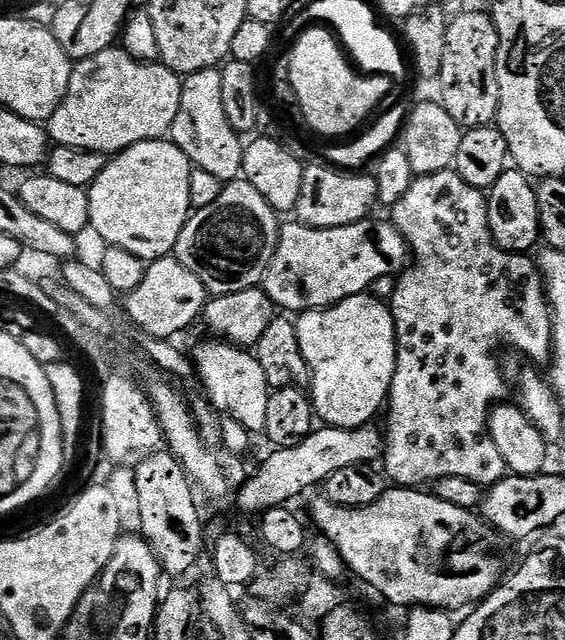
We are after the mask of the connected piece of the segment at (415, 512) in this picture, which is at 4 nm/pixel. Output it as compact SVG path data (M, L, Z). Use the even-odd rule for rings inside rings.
M393 486L373 505L344 508L326 498L310 506L313 524L324 539L330 540L343 558L346 569L370 584L379 595L402 610L414 606L432 606L452 610L480 602L501 583L501 560L493 551L499 536L476 511L443 502L432 491Z

